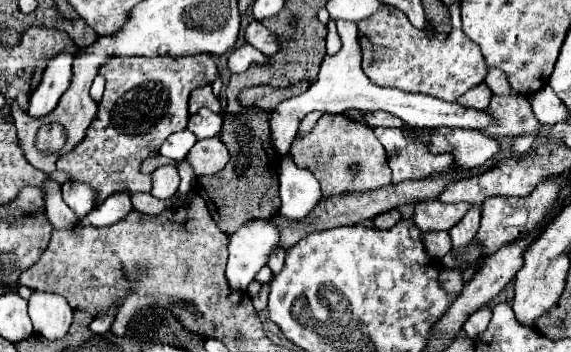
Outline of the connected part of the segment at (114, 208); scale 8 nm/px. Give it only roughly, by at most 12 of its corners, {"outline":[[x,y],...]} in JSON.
{"outline":[[125,193],[108,197],[80,219],[75,230],[107,226],[133,209]]}

